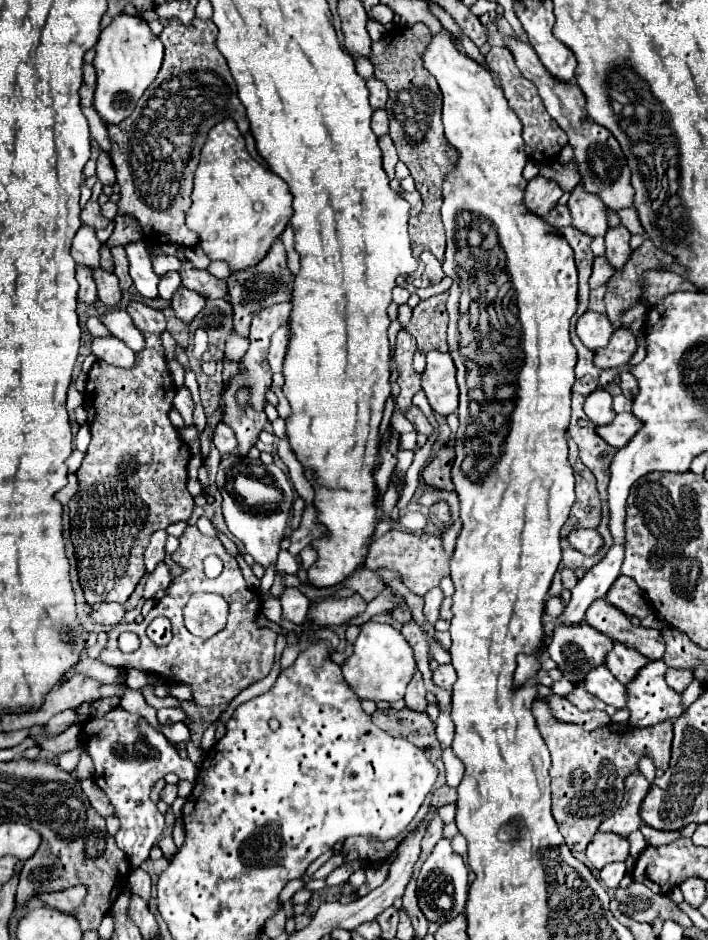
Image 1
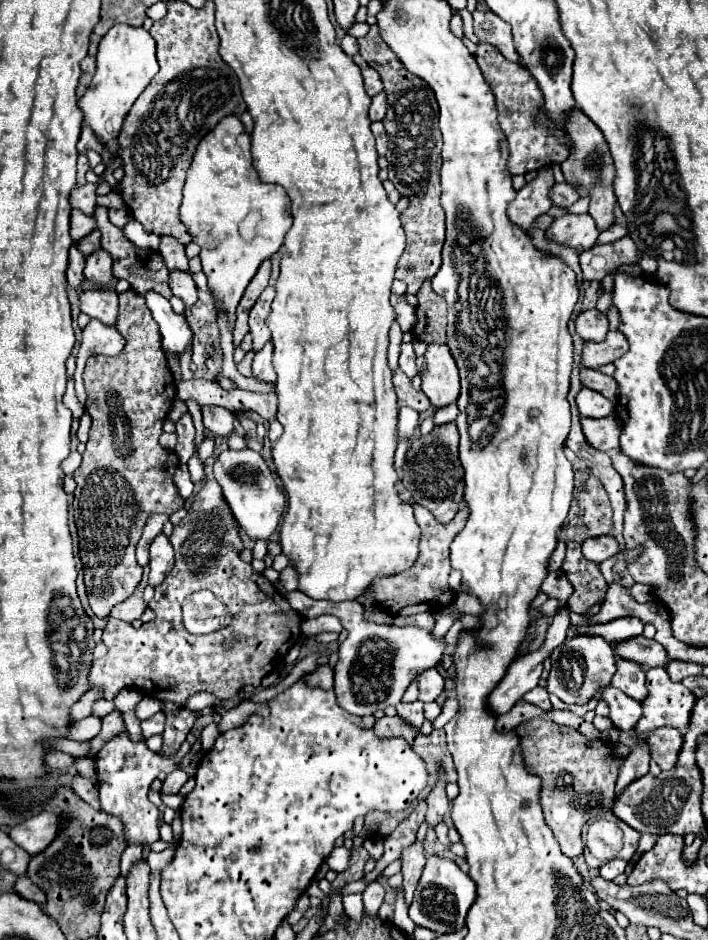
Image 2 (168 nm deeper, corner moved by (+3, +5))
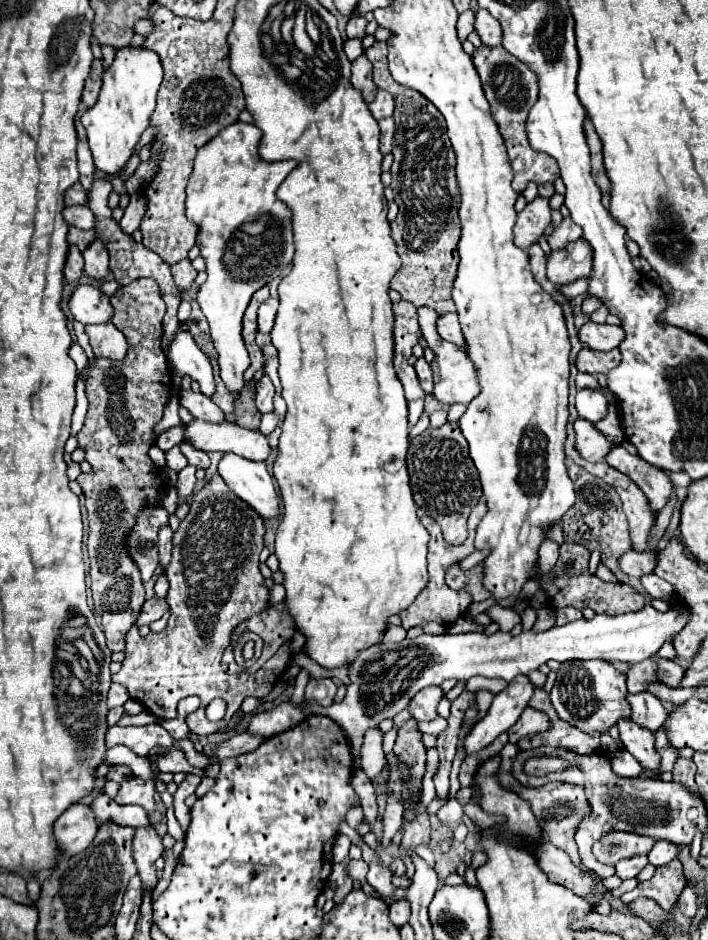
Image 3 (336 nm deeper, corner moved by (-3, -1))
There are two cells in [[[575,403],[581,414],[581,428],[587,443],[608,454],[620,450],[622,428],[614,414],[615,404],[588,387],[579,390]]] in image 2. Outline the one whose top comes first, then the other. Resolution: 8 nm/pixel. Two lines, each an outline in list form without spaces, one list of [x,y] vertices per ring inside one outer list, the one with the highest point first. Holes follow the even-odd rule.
[[[583,387],[575,396],[575,403],[581,417],[602,418],[614,414],[615,404],[597,391]]]
[[[615,414],[602,418],[580,418],[585,440],[591,447],[611,454],[620,450],[621,422]]]

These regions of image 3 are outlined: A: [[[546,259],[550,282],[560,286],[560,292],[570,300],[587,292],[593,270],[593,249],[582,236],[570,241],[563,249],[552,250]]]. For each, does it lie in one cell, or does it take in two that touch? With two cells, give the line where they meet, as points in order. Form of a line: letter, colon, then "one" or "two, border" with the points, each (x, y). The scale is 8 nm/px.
A: two, border (589, 276), (580, 277), (561, 287)

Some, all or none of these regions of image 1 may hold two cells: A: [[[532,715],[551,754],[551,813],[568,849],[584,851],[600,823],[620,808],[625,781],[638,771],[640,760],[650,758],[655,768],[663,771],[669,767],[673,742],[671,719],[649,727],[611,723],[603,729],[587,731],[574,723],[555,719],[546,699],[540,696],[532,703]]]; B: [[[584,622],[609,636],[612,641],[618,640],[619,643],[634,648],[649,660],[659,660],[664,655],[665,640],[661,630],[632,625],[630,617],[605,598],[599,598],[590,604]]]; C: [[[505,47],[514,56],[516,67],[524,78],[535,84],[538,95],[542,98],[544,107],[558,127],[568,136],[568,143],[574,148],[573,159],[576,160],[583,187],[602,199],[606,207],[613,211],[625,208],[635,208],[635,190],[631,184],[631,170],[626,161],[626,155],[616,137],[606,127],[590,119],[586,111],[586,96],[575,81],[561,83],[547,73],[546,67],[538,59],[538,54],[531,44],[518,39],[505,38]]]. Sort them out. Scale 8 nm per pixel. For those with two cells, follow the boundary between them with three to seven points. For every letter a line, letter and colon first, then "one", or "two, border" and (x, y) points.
A: one
B: one
C: one

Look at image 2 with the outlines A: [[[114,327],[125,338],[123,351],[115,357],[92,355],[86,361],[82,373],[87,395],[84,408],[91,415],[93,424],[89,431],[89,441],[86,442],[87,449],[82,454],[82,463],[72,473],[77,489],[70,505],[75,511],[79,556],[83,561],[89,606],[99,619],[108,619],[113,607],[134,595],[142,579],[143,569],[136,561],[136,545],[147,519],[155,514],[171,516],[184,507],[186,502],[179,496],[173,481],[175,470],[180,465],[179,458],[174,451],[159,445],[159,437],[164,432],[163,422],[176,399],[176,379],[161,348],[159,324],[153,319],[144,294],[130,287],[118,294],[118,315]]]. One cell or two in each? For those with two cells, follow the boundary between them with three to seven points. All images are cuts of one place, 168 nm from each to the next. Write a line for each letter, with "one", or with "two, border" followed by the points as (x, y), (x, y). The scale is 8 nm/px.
A: one

